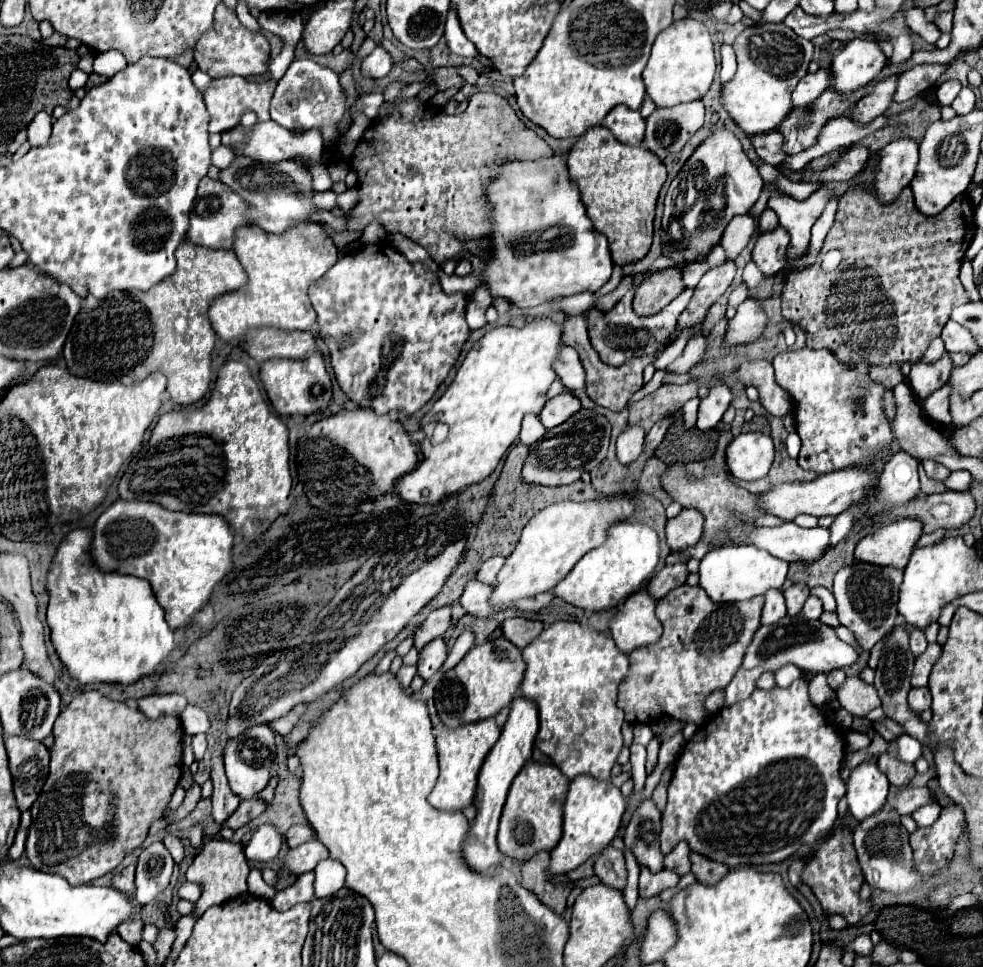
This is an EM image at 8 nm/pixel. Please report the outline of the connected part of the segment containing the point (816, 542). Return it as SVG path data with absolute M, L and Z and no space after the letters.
M728 520L726 522L726 532L730 534L730 538L734 542L742 542L746 540L746 544L754 544L758 548L768 550L772 556L782 558L786 562L814 562L818 558L822 558L822 554L828 552L828 544L830 544L830 528L822 528L822 526L814 526L814 528L802 528L794 522L786 522L782 526L774 526L774 528L754 528L750 532L744 532L740 528L738 522Z

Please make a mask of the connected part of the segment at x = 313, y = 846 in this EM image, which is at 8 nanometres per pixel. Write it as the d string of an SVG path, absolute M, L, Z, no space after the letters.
M318 840L304 842L302 846L298 846L286 854L286 860L282 860L282 870L290 872L294 876L312 872L320 860L328 858L328 854L330 852L322 842L318 842Z

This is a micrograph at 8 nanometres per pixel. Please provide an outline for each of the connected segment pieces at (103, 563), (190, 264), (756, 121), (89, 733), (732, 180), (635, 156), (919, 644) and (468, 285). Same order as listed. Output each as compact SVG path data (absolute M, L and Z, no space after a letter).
M118 500L106 512L102 512L102 516L94 524L90 558L102 572L128 574L148 580L158 604L166 612L168 626L176 630L190 624L192 616L208 604L214 586L220 584L226 572L230 572L232 548L234 548L232 540L234 540L234 530L218 514L184 514L184 512L166 510L154 502Z
M184 240L178 246L176 260L178 260L176 272L166 280L162 280L160 284L152 286L148 292L116 290L102 300L94 296L84 298L84 304L64 344L64 360L74 376L98 382L118 382L124 386L134 386L146 380L146 376L150 376L152 372L162 372L168 378L170 398L180 406L192 406L210 392L212 348L216 342L216 334L208 320L208 308L212 300L216 300L218 296L244 288L248 276L232 250L214 252L208 248L198 248L188 240Z
M768 24L744 30L734 40L734 52L738 70L736 76L722 88L724 108L746 134L770 132L778 128L792 110L790 94L798 80L808 72L808 64L814 58L814 44L796 36L796 32L784 24Z
M86 690L86 692L80 692L58 716L56 724L54 724L54 746L50 750L52 754L52 762L50 762L50 774L48 774L48 780L44 784L44 790L42 794L38 796L38 800L32 804L32 824L28 828L28 842L26 842L26 848L28 848L28 860L32 864L32 868L40 870L40 872L48 872L48 874L58 874L62 878L66 878L70 884L86 884L86 882L92 882L100 876L104 876L106 872L114 870L126 854L134 852L138 846L144 844L146 836L148 836L148 830L152 826L152 822L156 822L158 818L162 818L166 812L168 812L168 802L174 794L174 788L182 776L182 726L180 726L180 720L174 718L174 716L162 716L158 720L148 720L136 706L130 706L126 702L114 702L106 696L100 696L100 692L96 690Z
M712 130L712 134L694 150L694 154L686 160L682 170L672 180L666 202L664 202L664 216L662 216L662 252L674 260L696 260L698 254L710 252L722 238L726 224L736 214L748 214L752 204L760 198L764 188L764 180L758 174L758 168L748 160L742 150L740 140L730 130Z
M606 126L588 128L568 152L568 174L578 186L588 218L610 242L612 260L620 266L640 260L652 244L652 222L666 166L650 150L624 146Z
M916 628L916 630L910 634L910 650L912 650L912 654L914 654L914 656L920 656L920 654L926 650L926 646L928 646L928 642L926 642L924 632Z
M440 269L440 284L442 284L442 290L446 294L458 294L458 292L470 292L474 290L474 286L480 282L478 276L470 274L466 278L460 278L460 276L446 276L443 270Z

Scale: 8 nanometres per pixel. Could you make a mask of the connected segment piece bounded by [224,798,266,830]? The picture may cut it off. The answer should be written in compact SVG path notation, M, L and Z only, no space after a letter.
M260 798L242 800L240 806L238 806L238 810L224 822L224 826L232 828L232 830L238 830L238 828L242 828L244 824L248 824L250 820L254 820L256 816L260 816L264 810L266 810L266 802L260 800Z

